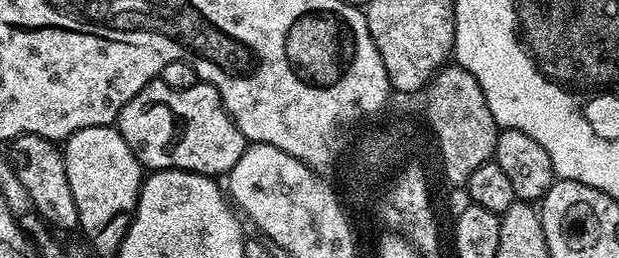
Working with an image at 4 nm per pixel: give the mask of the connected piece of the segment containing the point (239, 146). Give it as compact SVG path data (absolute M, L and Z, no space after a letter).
M161 79L149 81L120 111L116 128L118 134L128 143L128 147L134 150L138 162L150 171L186 169L189 173L226 175L240 159L248 144L242 132L234 125L229 111L222 106L216 87L205 83L193 85L184 91L176 91Z

